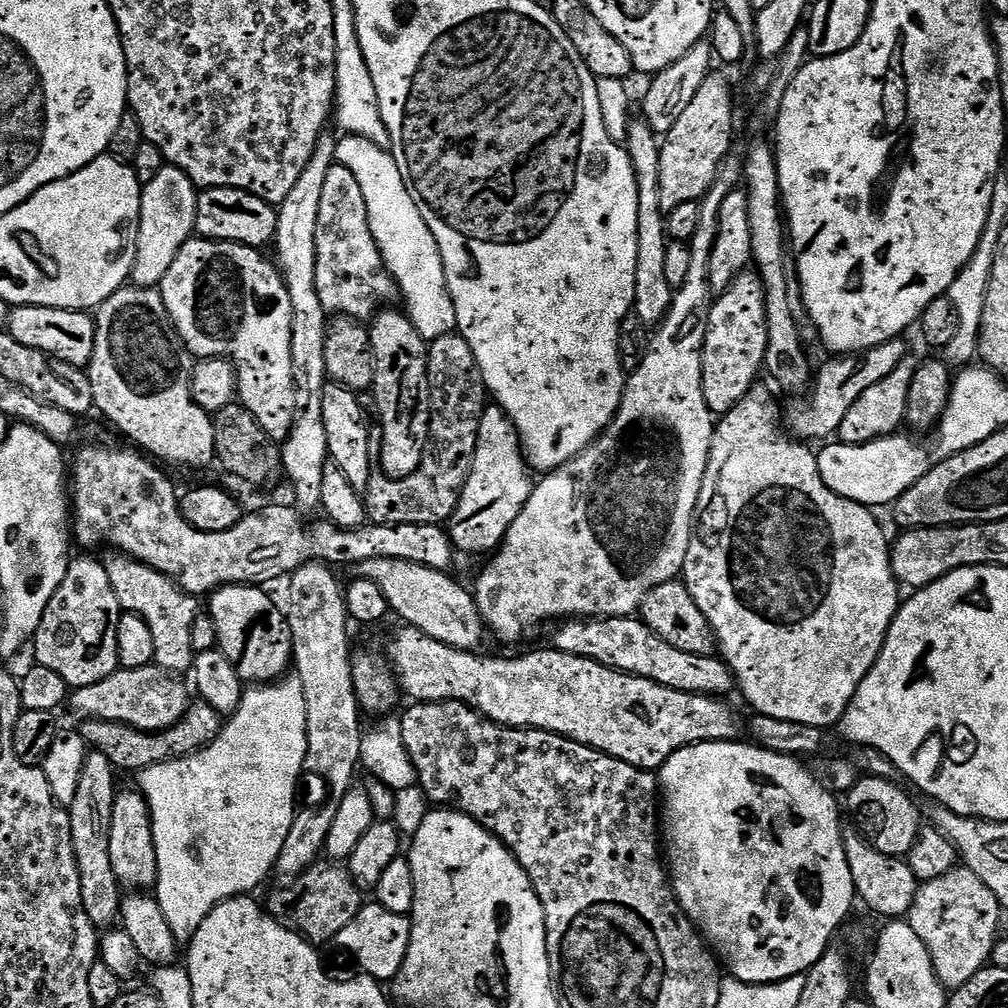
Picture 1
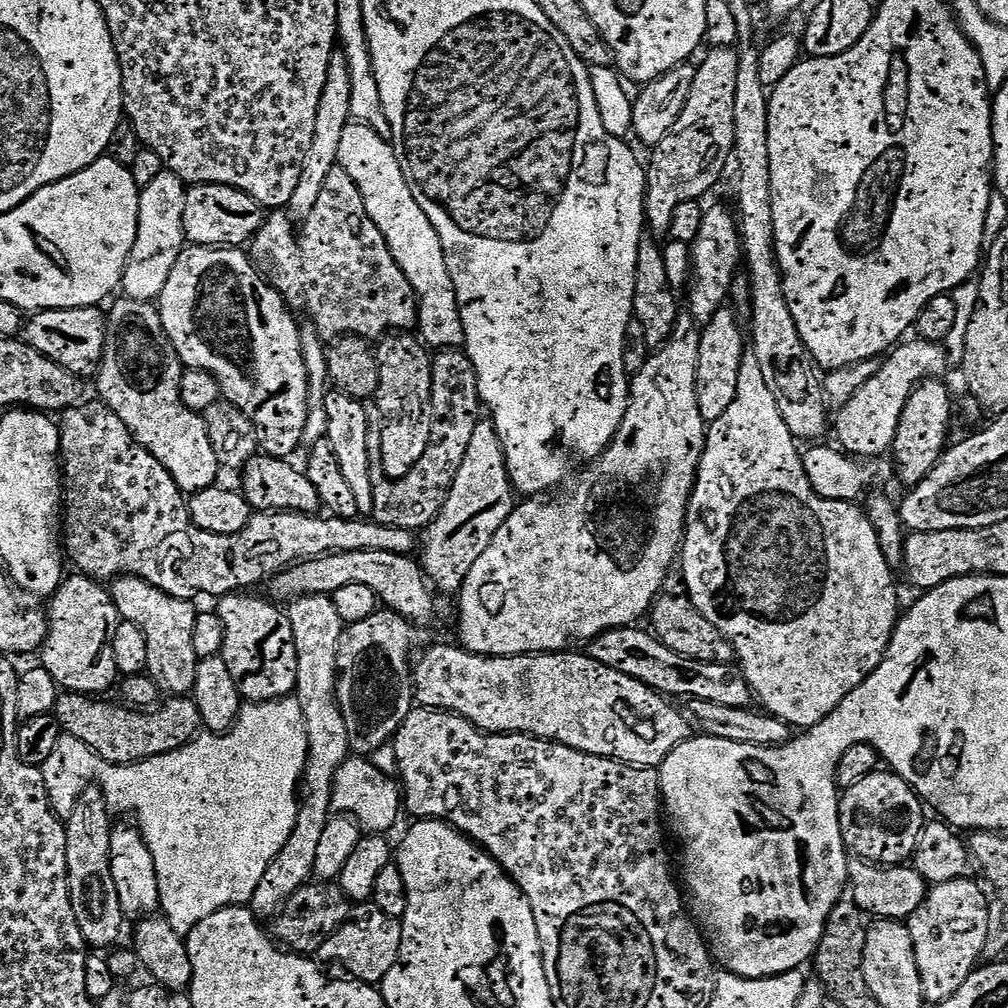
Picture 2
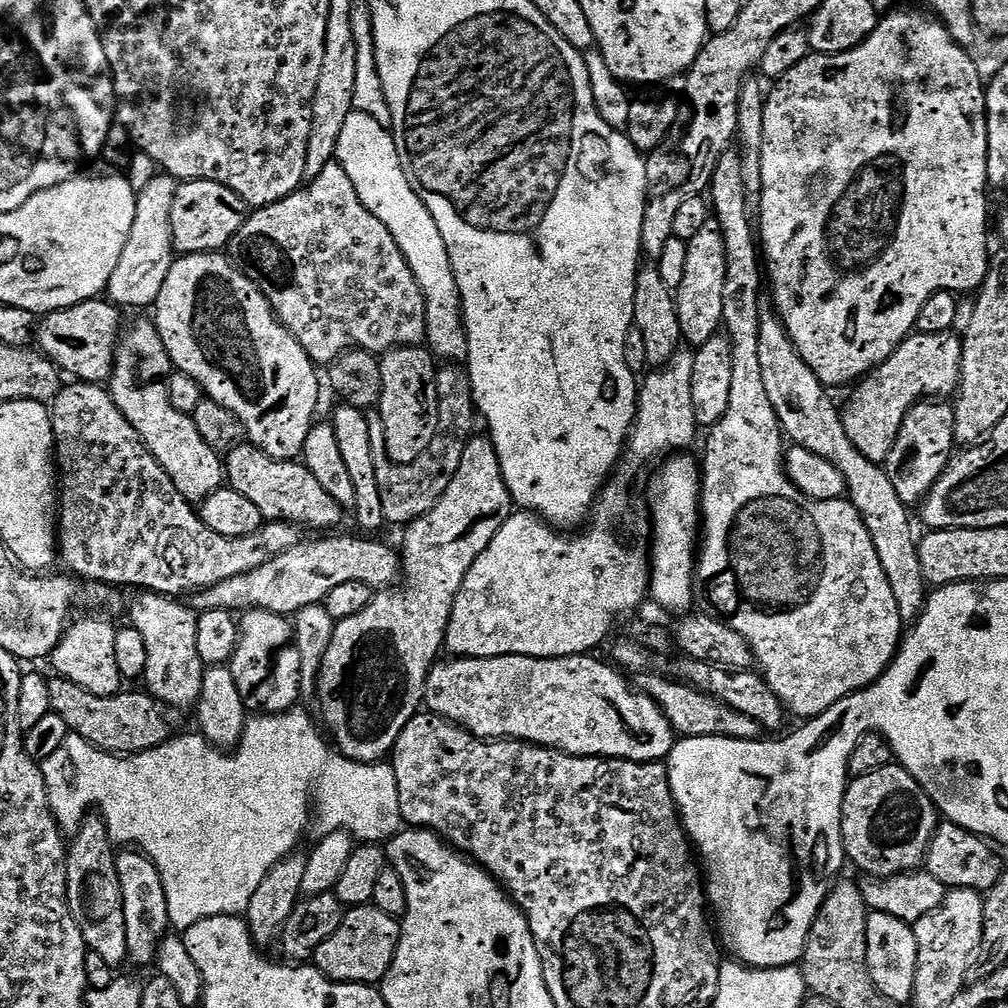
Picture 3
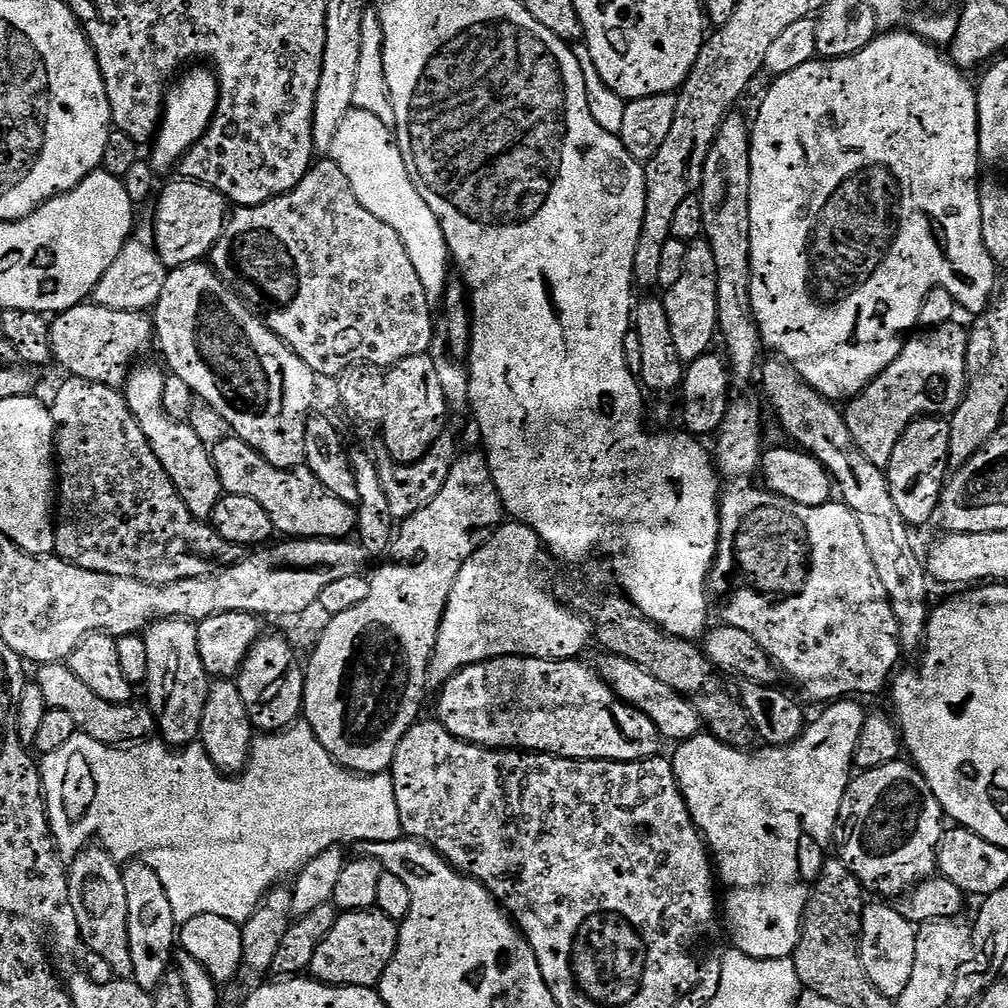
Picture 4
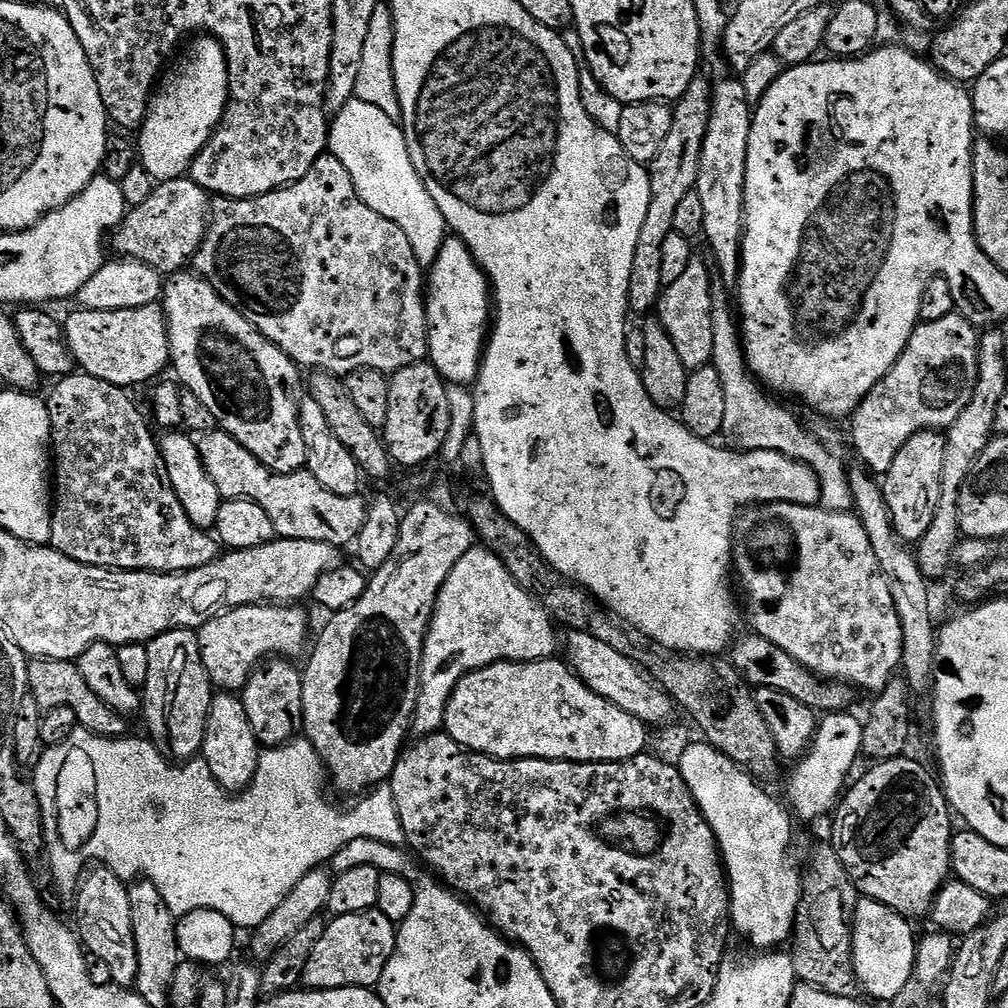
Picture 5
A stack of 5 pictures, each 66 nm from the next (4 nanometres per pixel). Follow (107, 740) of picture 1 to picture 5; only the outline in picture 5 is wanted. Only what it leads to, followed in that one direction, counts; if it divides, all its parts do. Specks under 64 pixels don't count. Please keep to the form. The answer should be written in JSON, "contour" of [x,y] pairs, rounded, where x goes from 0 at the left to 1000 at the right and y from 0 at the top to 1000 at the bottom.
{"contour":[[[36,653],[28,661],[28,687],[36,693],[41,707],[54,704],[58,700],[69,700],[73,704],[76,719],[98,730],[123,732],[128,729],[128,715],[118,706],[109,704],[89,681],[85,681],[85,673],[81,673],[78,658],[70,655],[46,655]]]}

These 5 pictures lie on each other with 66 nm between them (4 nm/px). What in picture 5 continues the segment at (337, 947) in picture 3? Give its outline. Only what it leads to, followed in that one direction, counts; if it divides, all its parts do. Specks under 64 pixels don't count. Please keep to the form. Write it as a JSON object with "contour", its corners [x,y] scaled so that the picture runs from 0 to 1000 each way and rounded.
{"contour":[[[375,904],[359,907],[343,907],[324,914],[319,931],[308,938],[304,950],[304,962],[300,973],[303,981],[311,984],[331,982],[332,980],[368,980],[372,981],[379,970],[379,962],[383,962],[383,954],[393,941],[393,927],[395,921],[383,911],[383,907]]]}

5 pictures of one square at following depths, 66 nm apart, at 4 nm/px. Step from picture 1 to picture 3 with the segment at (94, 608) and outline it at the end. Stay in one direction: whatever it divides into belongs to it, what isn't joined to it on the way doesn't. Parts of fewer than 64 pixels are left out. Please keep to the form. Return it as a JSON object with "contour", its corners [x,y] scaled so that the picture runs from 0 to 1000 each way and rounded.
{"contour":[[[83,611],[80,615],[72,614],[63,624],[63,631],[52,646],[50,658],[57,672],[68,675],[89,688],[113,690],[121,683],[121,672],[117,665],[117,656],[113,653],[113,633],[116,620],[102,615],[99,611]]]}

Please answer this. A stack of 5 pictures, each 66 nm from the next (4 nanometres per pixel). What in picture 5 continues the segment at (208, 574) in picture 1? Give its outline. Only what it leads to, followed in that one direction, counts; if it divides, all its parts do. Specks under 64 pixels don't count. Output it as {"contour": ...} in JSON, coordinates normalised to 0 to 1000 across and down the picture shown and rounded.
{"contour":[[[82,371],[61,373],[55,381],[52,394],[46,397],[54,453],[51,543],[83,561],[112,566],[184,567],[212,558],[219,551],[219,541],[185,514],[160,457],[156,434],[151,434],[152,426],[127,394],[130,392],[109,379],[101,379],[101,375]]]}

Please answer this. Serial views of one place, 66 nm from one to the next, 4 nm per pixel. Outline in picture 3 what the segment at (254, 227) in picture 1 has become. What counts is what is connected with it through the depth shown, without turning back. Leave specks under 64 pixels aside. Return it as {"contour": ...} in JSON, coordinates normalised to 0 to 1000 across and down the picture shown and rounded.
{"contour":[[[184,179],[173,192],[173,204],[169,204],[169,228],[171,244],[176,251],[218,250],[225,247],[236,228],[246,219],[248,204],[232,188],[216,181]]]}

